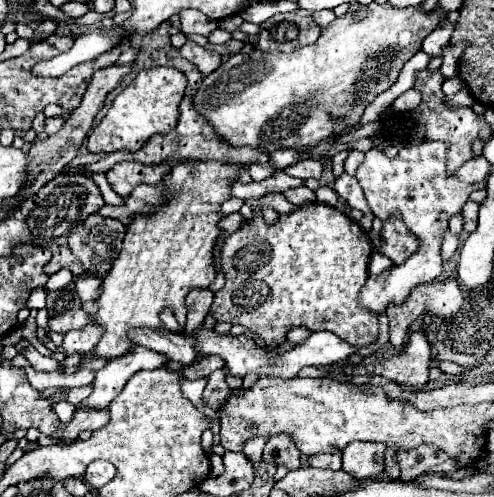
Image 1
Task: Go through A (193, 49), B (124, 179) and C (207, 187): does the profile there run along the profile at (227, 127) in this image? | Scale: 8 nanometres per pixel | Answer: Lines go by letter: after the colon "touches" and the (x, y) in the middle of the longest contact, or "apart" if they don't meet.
A: touches (213, 70)
B: apart
C: apart

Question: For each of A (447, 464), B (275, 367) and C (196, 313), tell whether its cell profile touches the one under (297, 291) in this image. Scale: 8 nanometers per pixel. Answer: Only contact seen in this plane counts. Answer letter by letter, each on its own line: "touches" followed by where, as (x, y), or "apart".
A: apart
B: touches (338, 336)
C: touches (211, 302)

